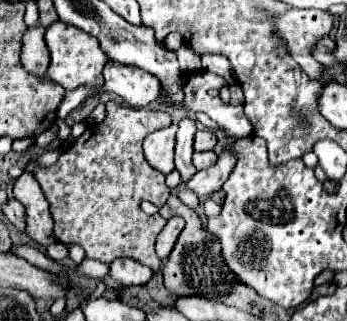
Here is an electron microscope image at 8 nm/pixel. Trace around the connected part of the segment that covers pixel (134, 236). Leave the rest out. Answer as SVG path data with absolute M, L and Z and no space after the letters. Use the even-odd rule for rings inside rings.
M107 102L107 118L97 124L89 126L85 134L81 134L71 148L63 150L55 164L43 168L37 166L33 160L27 162L25 170L35 176L39 182L45 198L51 204L51 216L55 220L55 238L63 244L79 244L83 246L87 258L101 260L101 262L113 262L115 258L133 258L145 266L149 266L155 274L161 270L161 260L155 254L155 238L165 226L165 218L153 218L141 210L141 202L149 200L153 204L165 204L171 190L165 184L165 176L149 166L149 162L143 156L141 142L147 134L161 130L165 126L171 126L171 116L161 110L146 110L145 108L133 108L127 104L115 104Z

